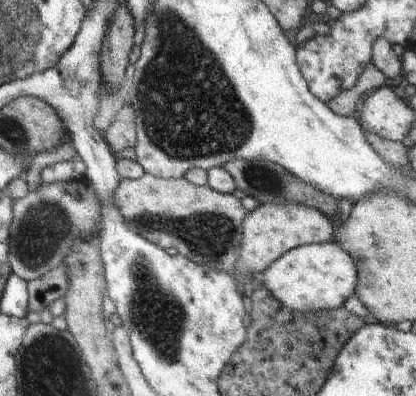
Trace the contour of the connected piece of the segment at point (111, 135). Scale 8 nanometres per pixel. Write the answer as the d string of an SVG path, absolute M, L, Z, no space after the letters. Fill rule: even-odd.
M125 104L103 135L117 156L124 148L135 148L137 137L134 108Z

